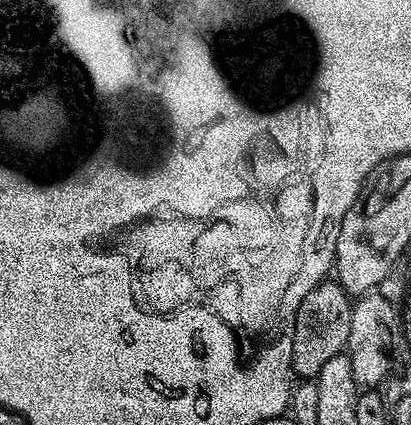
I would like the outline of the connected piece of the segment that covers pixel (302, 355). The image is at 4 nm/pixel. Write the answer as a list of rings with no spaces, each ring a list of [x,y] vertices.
[[[337,282],[314,286],[298,306],[292,347],[292,371],[300,378],[315,378],[330,358],[341,355],[348,346],[348,305]]]

